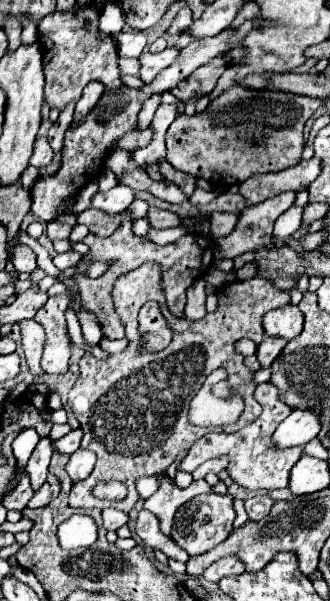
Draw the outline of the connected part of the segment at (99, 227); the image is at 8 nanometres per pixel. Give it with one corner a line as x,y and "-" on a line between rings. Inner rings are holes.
86,209
84,213
78,215
78,223
86,225
90,229
90,233
106,237
112,235
112,231
116,231
116,227
122,223
122,215
108,215
100,209

